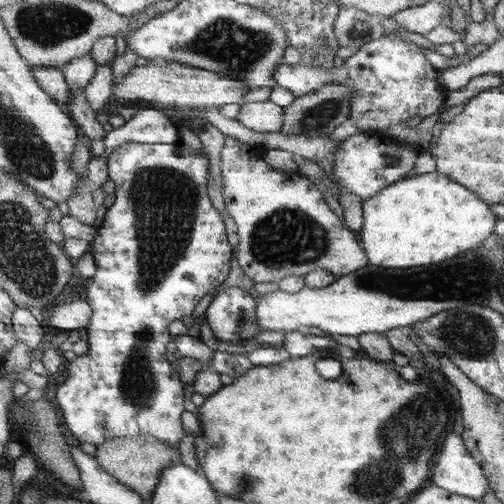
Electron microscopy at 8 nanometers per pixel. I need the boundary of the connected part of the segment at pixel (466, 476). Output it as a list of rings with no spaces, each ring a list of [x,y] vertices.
[[[451,430],[433,460],[430,482],[453,494],[475,500],[483,500],[491,489],[480,461],[473,458],[462,436]]]

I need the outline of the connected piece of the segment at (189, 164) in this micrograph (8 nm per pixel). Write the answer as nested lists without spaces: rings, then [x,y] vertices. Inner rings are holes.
[[[130,142],[118,146],[108,155],[109,176],[115,184],[114,203],[105,213],[102,225],[99,227],[99,234],[91,242],[90,253],[97,261],[97,274],[88,282],[86,299],[94,312],[88,332],[88,351],[69,363],[69,375],[65,381],[59,384],[56,390],[55,400],[60,408],[67,429],[72,435],[72,440],[79,443],[92,443],[96,447],[106,441],[122,438],[150,435],[157,437],[165,444],[178,446],[181,440],[185,439],[185,428],[181,422],[181,416],[185,412],[185,390],[184,382],[180,379],[173,364],[167,360],[167,344],[171,342],[169,336],[169,324],[174,320],[182,321],[191,317],[197,304],[211,292],[219,288],[232,270],[232,263],[235,260],[235,252],[231,250],[231,244],[225,234],[225,219],[209,198],[207,184],[209,184],[209,166],[212,160],[207,158],[203,151],[191,148],[183,142],[175,144],[141,144]]]

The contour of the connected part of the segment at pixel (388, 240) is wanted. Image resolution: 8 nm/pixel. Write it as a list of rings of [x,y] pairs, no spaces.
[[[439,171],[429,174],[416,174],[398,180],[384,188],[379,195],[365,199],[363,203],[364,227],[360,230],[360,239],[365,247],[368,262],[385,268],[411,268],[439,264],[480,247],[481,243],[493,234],[495,222],[499,216],[492,211],[476,192],[471,192],[465,185],[459,184],[452,177]]]

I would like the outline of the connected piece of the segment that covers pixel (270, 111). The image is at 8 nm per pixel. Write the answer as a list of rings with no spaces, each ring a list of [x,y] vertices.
[[[270,100],[243,103],[236,119],[257,132],[279,132],[284,123],[285,109]]]

